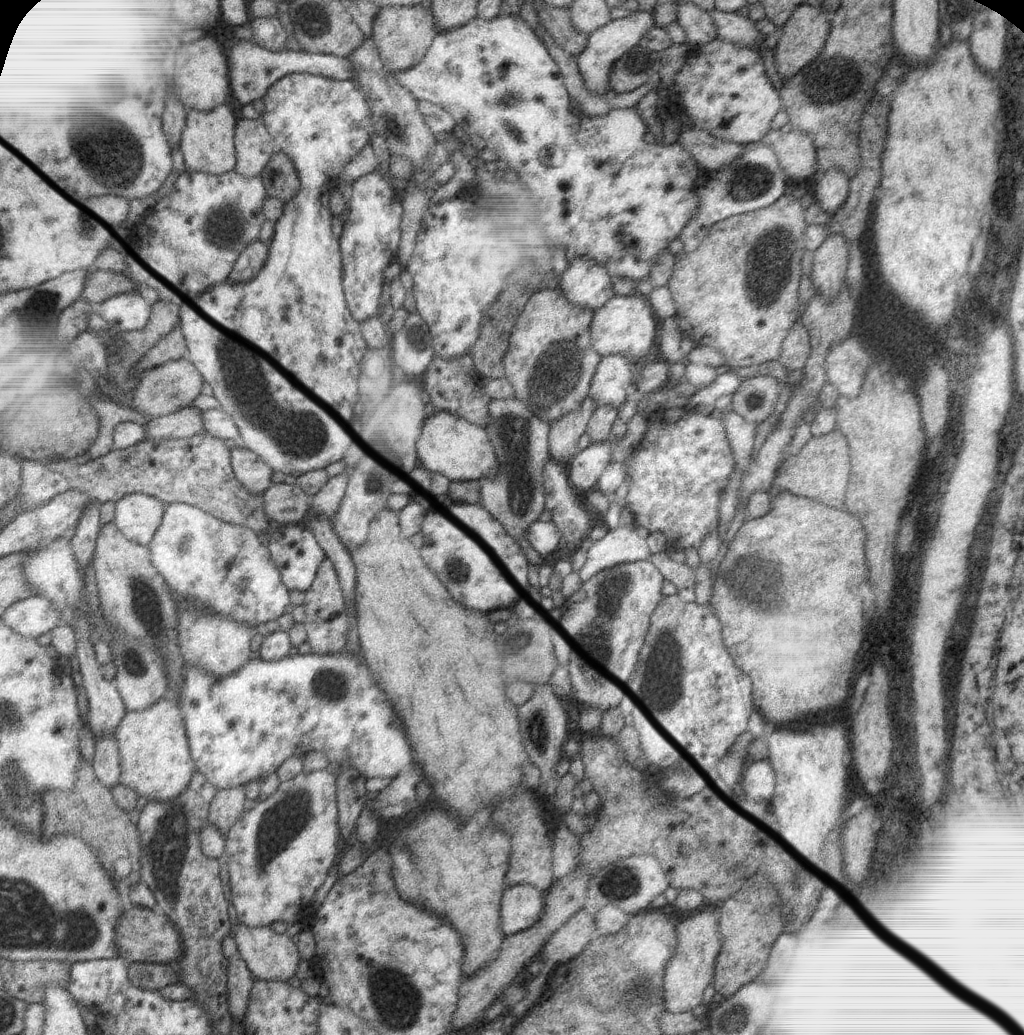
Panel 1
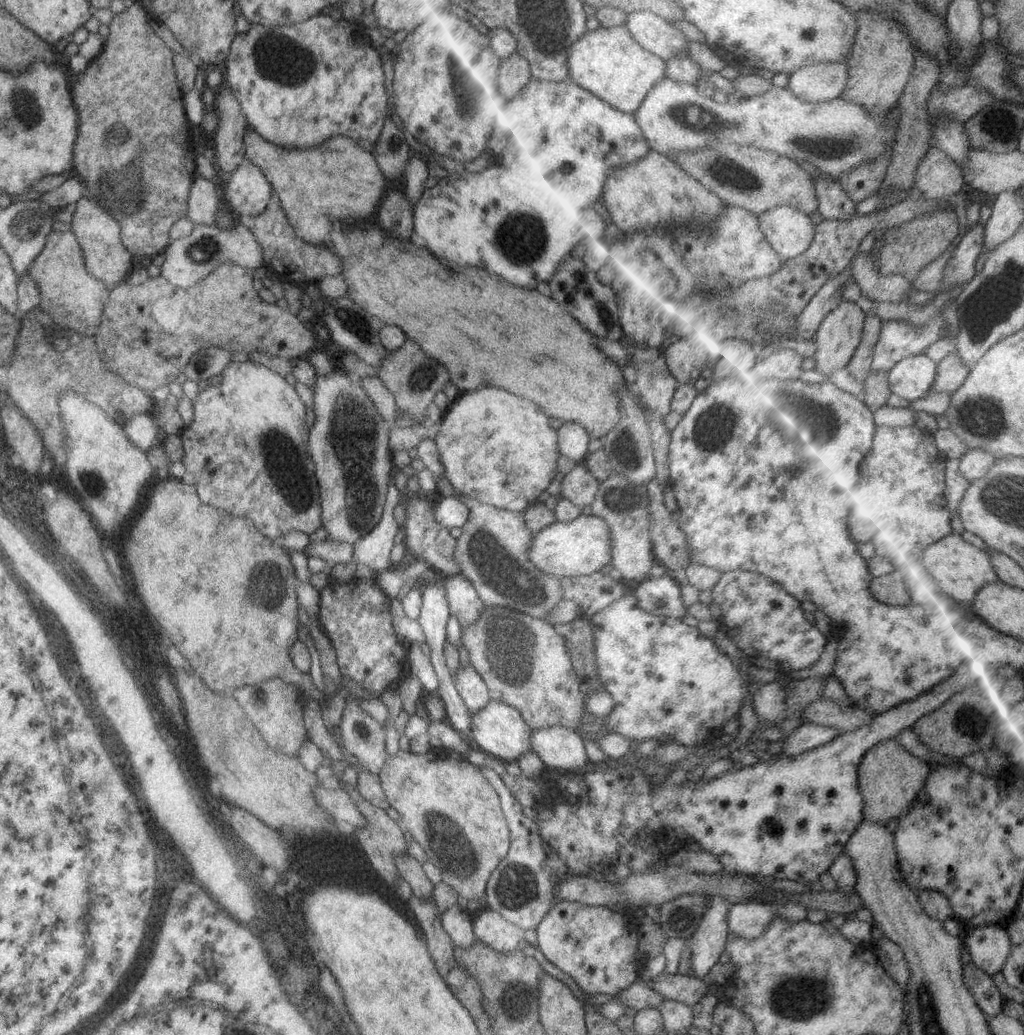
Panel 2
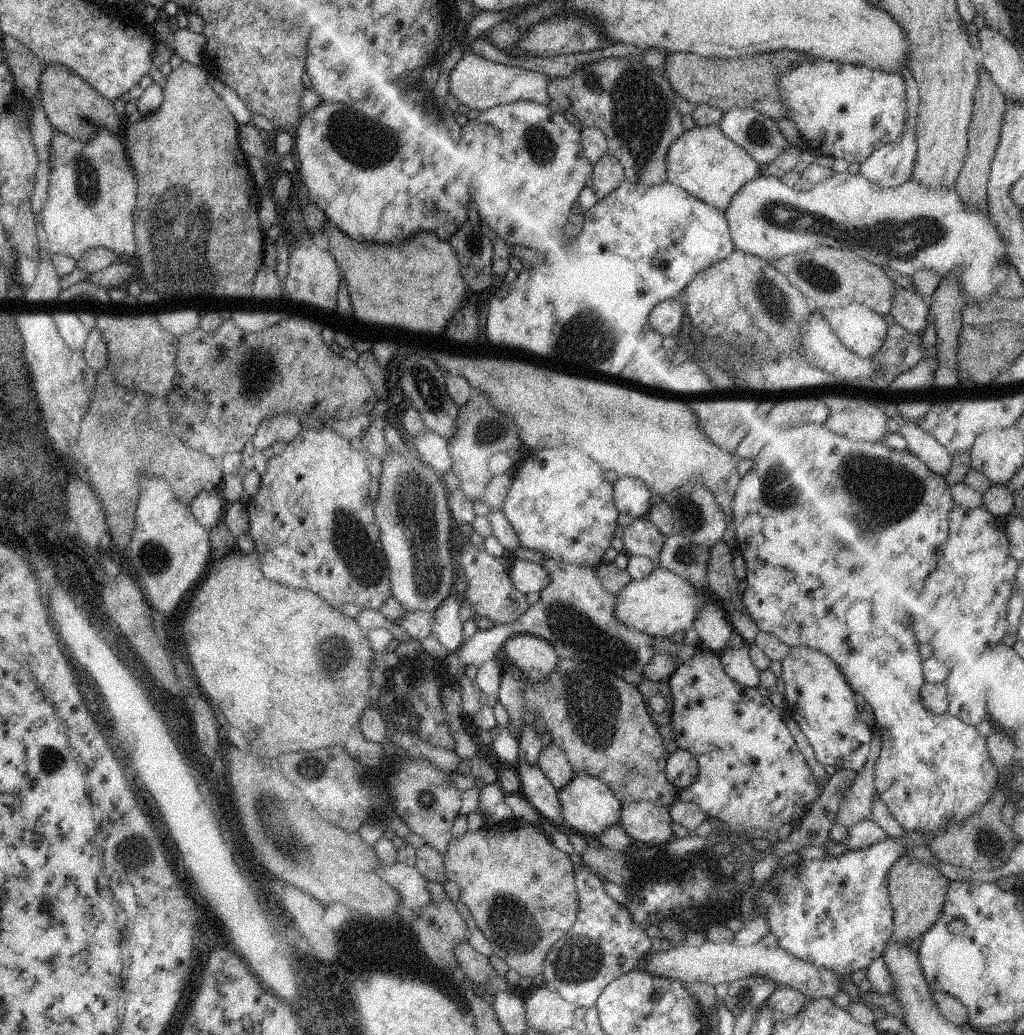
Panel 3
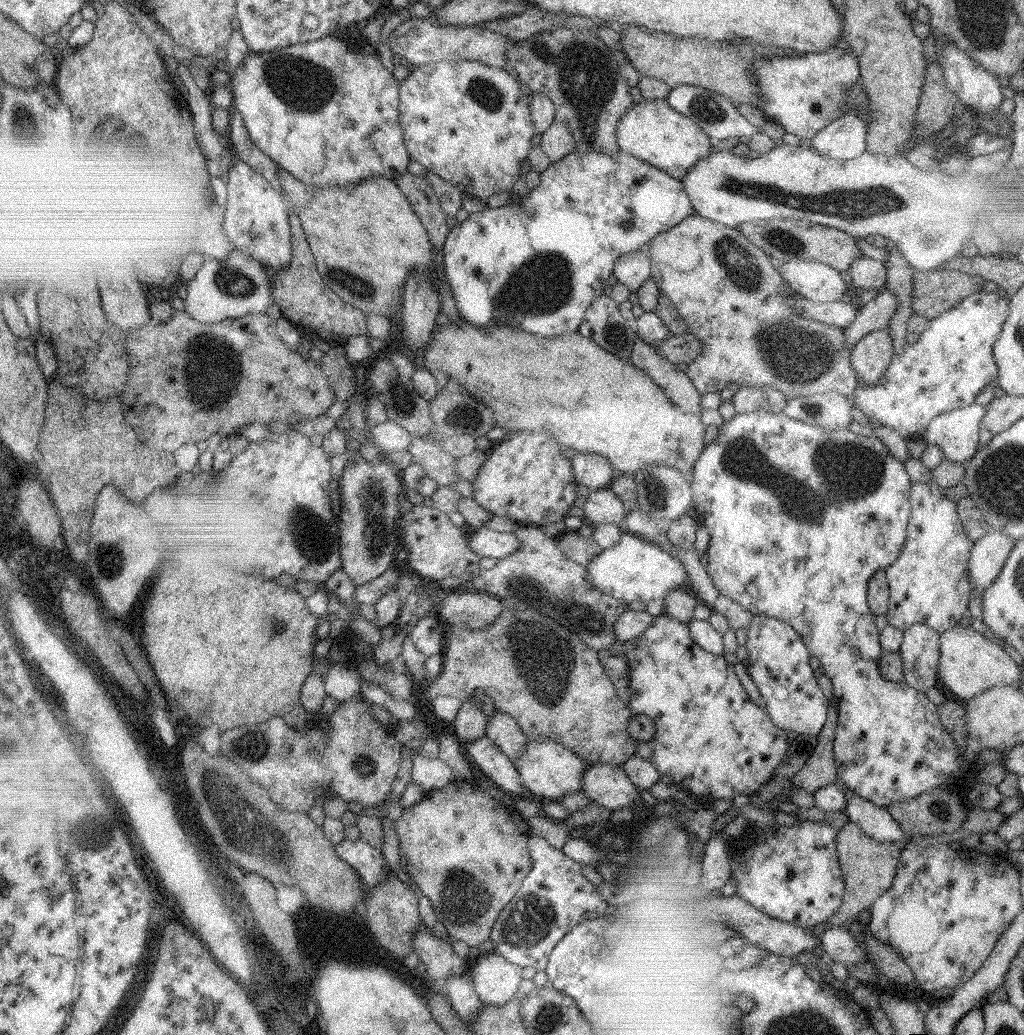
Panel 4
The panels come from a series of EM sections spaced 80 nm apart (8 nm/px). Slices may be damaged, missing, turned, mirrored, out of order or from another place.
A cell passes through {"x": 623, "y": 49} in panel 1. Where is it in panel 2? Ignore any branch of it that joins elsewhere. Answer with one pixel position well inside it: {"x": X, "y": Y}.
{"x": 707, "y": 947}

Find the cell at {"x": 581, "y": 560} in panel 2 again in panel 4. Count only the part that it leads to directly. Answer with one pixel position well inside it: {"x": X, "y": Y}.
{"x": 634, "y": 570}

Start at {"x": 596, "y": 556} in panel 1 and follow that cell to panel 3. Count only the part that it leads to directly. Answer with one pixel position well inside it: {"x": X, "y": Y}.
{"x": 447, "y": 626}

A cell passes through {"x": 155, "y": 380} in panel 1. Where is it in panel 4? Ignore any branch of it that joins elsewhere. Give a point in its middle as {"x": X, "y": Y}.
{"x": 871, "y": 357}

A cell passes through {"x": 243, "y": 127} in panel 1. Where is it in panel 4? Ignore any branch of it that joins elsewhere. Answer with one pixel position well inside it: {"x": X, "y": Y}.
{"x": 920, "y": 651}

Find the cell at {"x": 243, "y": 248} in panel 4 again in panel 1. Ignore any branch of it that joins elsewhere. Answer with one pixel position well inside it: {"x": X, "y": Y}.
{"x": 521, "y": 905}

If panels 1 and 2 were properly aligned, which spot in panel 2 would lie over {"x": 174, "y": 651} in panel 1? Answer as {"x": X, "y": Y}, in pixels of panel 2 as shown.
{"x": 661, "y": 148}

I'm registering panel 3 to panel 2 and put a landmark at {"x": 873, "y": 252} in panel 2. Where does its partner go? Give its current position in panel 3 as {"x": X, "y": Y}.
{"x": 944, "y": 356}

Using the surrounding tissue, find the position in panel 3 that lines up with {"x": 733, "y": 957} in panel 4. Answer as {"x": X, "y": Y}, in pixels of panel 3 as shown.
{"x": 777, "y": 1006}

